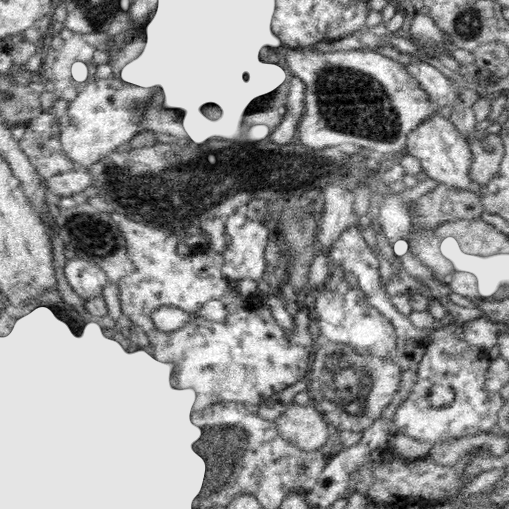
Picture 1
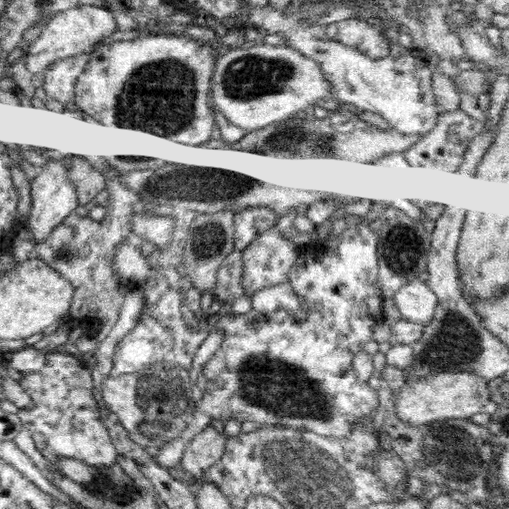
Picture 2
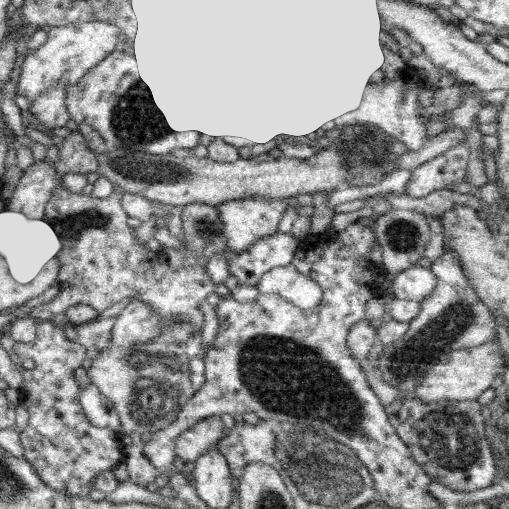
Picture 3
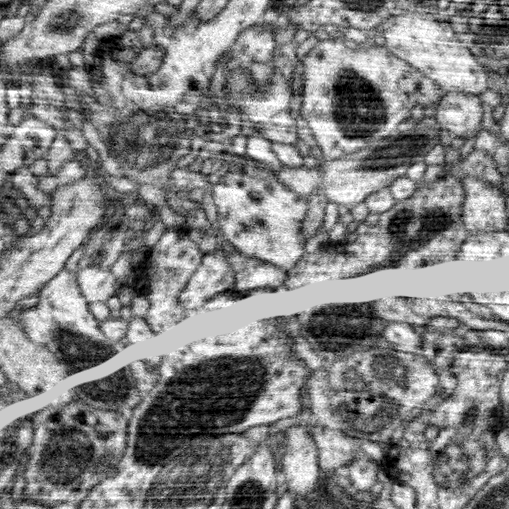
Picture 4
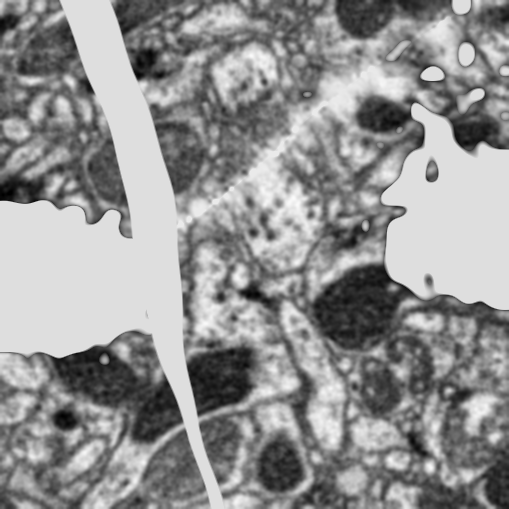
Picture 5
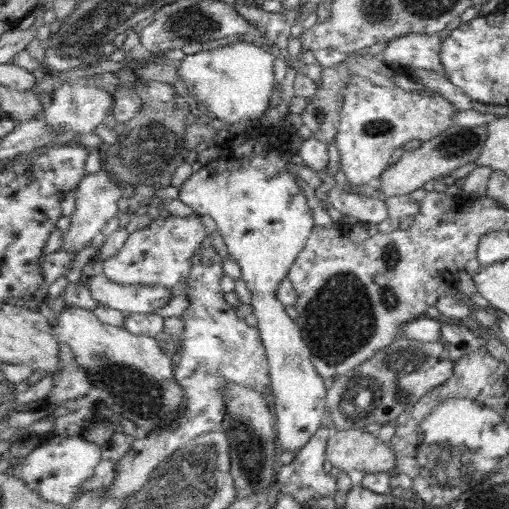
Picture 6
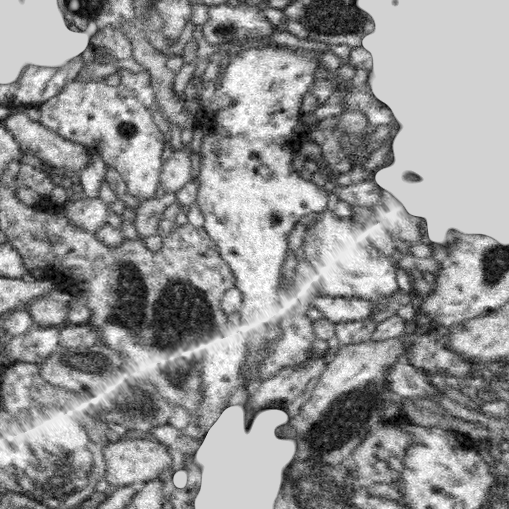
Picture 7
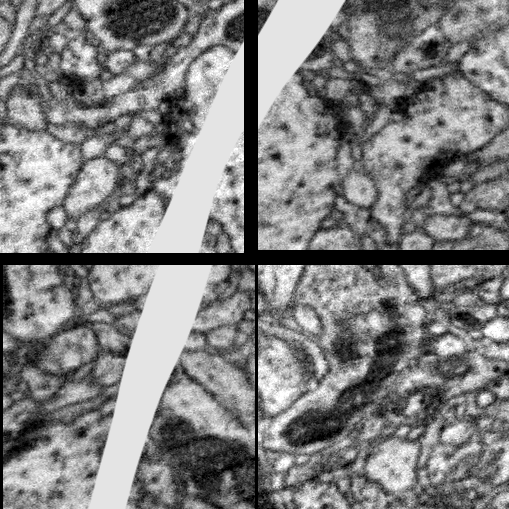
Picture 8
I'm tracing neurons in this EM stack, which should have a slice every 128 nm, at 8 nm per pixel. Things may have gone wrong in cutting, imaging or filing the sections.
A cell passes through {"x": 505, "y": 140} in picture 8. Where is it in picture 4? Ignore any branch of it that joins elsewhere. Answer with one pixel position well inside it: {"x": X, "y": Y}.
{"x": 348, "y": 183}

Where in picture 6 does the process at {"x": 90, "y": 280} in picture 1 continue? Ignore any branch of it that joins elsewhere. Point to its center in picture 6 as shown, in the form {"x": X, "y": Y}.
{"x": 133, "y": 299}

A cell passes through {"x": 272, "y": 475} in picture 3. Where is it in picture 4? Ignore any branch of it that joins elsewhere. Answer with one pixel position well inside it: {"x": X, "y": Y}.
{"x": 253, "y": 492}

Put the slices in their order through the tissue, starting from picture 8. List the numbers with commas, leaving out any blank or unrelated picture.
8, 7, 6, 5, 4, 3, 2, 1

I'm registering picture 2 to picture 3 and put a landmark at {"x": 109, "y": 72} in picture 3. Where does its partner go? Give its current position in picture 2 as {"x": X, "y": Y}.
{"x": 112, "y": 59}

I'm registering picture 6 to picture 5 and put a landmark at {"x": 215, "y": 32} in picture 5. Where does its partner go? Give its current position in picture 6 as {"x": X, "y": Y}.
{"x": 197, "y": 33}

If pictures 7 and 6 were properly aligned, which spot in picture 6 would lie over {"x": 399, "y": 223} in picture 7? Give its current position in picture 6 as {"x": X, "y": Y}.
{"x": 99, "y": 219}

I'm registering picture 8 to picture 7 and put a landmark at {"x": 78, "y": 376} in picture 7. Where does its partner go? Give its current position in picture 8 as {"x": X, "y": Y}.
{"x": 445, "y": 383}

